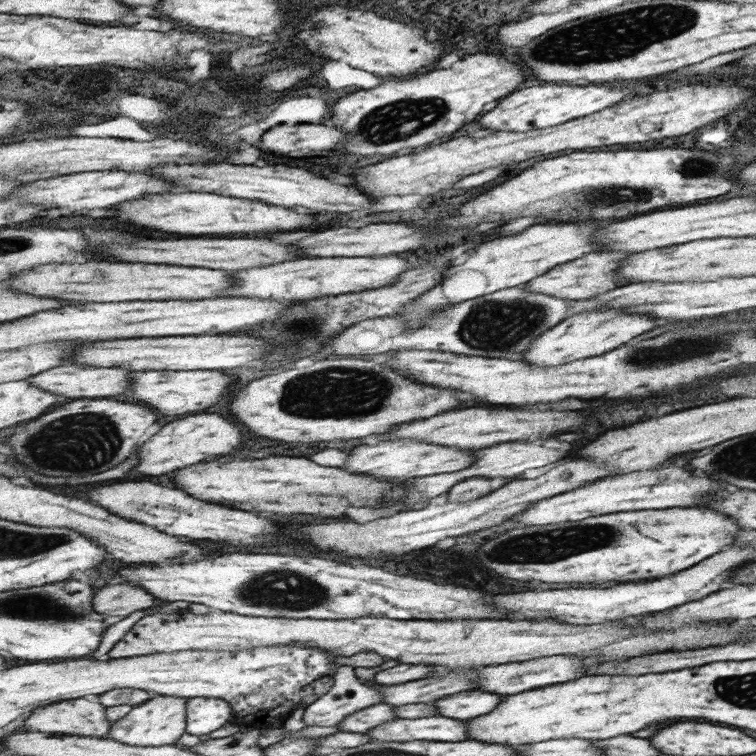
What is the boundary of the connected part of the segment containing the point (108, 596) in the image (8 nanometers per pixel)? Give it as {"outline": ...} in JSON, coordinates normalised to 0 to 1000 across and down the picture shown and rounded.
{"outline":[[[147,769],[136,772],[124,791],[127,810],[140,815],[171,815],[181,807],[200,806],[210,792],[187,775]]]}

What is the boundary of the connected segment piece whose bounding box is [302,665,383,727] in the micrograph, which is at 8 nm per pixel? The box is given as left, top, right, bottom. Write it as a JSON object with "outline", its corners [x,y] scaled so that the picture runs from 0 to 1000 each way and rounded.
{"outline":[[[462,880],[451,881],[438,915],[399,940],[401,955],[406,960],[446,960],[456,947],[504,930],[504,906],[483,907],[479,899],[470,896],[468,885]]]}

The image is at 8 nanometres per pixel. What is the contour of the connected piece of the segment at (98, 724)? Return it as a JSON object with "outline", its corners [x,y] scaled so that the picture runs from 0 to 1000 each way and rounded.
{"outline":[[[114,922],[52,935],[32,954],[32,958],[37,967],[63,972],[131,974],[131,976],[142,975],[149,960],[142,951],[142,935],[128,925]]]}

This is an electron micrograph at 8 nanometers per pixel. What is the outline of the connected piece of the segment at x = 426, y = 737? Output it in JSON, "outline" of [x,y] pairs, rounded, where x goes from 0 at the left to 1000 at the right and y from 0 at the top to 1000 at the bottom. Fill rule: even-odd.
{"outline":[[[579,944],[567,950],[525,950],[520,954],[493,963],[485,972],[509,981],[612,981],[622,978],[622,959],[616,952]]]}

